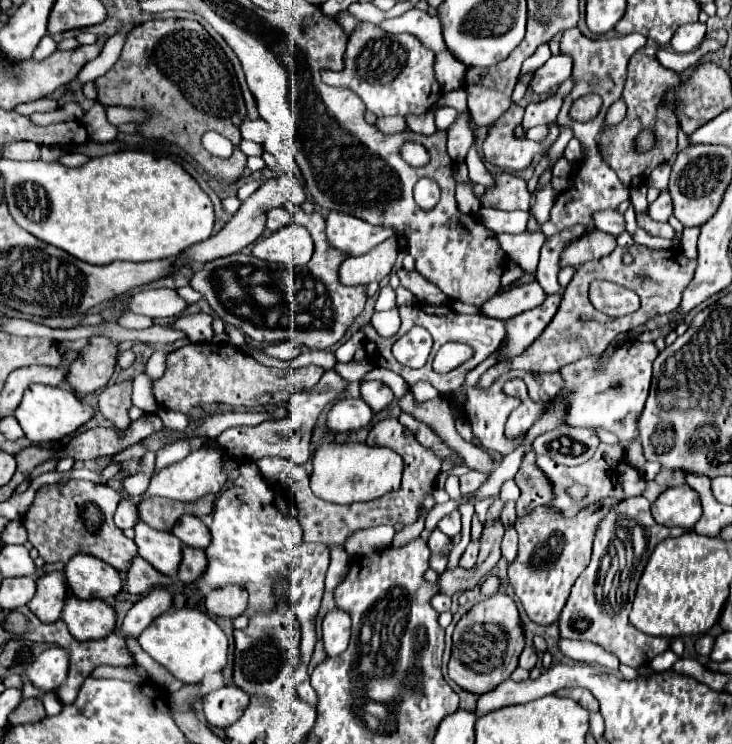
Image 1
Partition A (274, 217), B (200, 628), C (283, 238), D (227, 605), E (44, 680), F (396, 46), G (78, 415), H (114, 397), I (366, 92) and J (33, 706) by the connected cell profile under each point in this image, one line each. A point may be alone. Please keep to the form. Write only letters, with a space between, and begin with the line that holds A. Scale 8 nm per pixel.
A
B
C
D
E
F I
G
H
J

